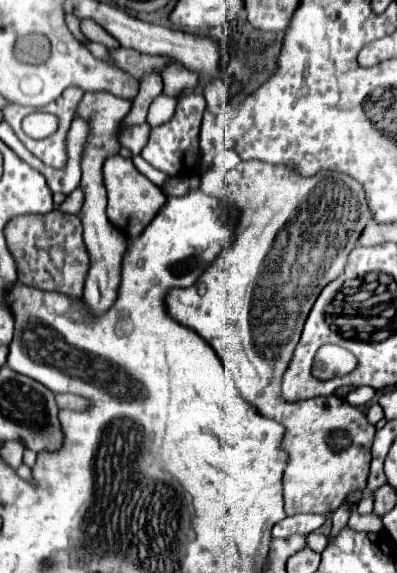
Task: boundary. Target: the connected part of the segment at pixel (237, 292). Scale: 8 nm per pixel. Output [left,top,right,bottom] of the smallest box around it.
[167,161,375,515]

